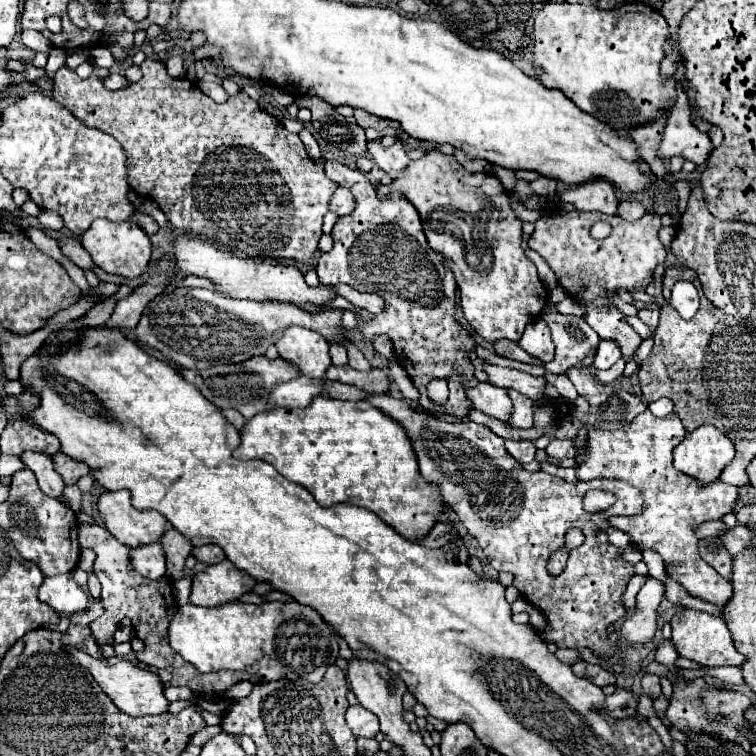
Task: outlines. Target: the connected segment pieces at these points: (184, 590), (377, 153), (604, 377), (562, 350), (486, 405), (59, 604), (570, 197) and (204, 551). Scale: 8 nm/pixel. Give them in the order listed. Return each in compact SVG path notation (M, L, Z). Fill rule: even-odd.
M183 577L183 579L177 579L173 583L173 593L175 593L175 599L179 605L185 605L189 603L189 595L191 595L191 579Z
M379 137L379 139L367 141L367 149L369 149L373 161L375 161L383 171L387 171L393 179L395 179L397 173L399 173L403 167L407 167L407 163L409 163L409 157L407 157L407 153L405 153L405 149L403 149L403 145L401 145L399 141L395 141L391 147L383 147L383 145L381 145L381 137Z
M621 357L611 369L607 369L607 371L597 371L595 375L597 375L597 379L599 379L601 383L611 383L611 381L615 381L615 379L623 373L623 369L625 369L625 359Z
M553 303L541 313L549 323L551 337L555 339L557 355L545 365L547 373L565 373L569 367L583 363L583 359L593 353L599 345L599 335L585 323L585 319L575 315L561 315Z
M479 381L475 387L467 387L465 395L473 403L475 409L479 409L487 415L493 415L501 421L507 421L511 415L511 399L509 399L507 391L501 387Z
M71 575L45 577L39 587L39 599L53 607L59 615L73 615L87 609L87 593L73 581Z
M591 179L577 187L567 187L559 199L563 203L573 203L579 211L599 211L599 213L617 213L617 197L613 185L605 179Z
M201 545L201 547L195 547L193 549L193 555L199 559L199 561L205 561L205 563L221 563L225 559L225 553L219 545Z

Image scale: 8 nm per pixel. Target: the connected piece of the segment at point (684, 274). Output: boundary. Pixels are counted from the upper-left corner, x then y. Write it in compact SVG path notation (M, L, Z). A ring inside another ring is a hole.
M669 267L669 269L665 271L665 281L663 281L663 297L665 297L665 299L671 297L671 287L673 287L679 279L693 281L695 287L697 287L699 293L701 293L701 285L699 285L699 281L697 281L697 275L695 275L691 269L687 269L687 267Z

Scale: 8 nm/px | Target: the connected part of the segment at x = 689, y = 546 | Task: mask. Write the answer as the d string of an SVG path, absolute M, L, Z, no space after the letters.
M651 411L637 415L623 429L607 431L591 427L587 433L587 459L575 471L581 481L607 477L637 487L645 497L643 511L633 517L609 517L611 527L625 531L637 549L657 551L665 563L669 577L681 583L689 595L711 601L715 605L725 605L733 591L731 581L721 577L701 559L695 527L731 513L737 503L739 489L725 485L719 479L709 485L701 485L697 479L683 475L673 467L673 447L685 437L685 433L687 431L677 415L659 419L651 415Z

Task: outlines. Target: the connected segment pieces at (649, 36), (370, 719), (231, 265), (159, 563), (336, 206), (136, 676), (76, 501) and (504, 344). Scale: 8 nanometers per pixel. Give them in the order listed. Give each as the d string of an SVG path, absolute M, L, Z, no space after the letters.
M547 3L535 17L535 69L537 69L537 75L541 79L541 83L545 87L553 87L553 89L561 89L579 109L583 109L585 113L593 115L595 119L607 123L609 127L613 129L633 129L633 127L639 127L639 125L645 125L645 123L651 123L651 121L657 121L659 117L665 117L671 113L671 107L675 105L677 101L677 89L675 89L675 79L669 77L669 79L661 79L659 75L659 65L663 61L663 43L665 43L665 37L669 33L669 26L667 21L659 15L657 9L651 9L649 5L645 3L623 3L619 9L597 9L595 5L581 5L581 3Z
M359 703L347 709L347 725L357 737L375 737L379 733L377 717L371 711L365 711Z
M181 235L175 239L175 255L177 255L177 267L181 277L185 275L197 275L211 279L215 285L221 287L229 297L235 299L275 299L275 301L287 301L287 303L325 303L335 297L331 287L319 285L309 287L303 279L303 273L295 265L287 265L281 261L253 261L253 259L241 259L237 255L231 255L227 251L221 251L213 247L209 241L193 235Z
M161 543L143 545L131 551L131 563L147 579L159 579L165 575L165 551Z
M339 187L331 197L329 209L335 211L337 215L349 215L349 211L353 211L353 207L355 207L353 193L347 187Z
M67 647L65 651L69 651L69 655L73 655L81 667L85 667L93 679L103 687L103 691L113 699L113 703L133 715L133 717L141 717L141 715L159 715L159 713L165 713L167 711L167 705L169 701L165 699L163 695L163 685L159 681L159 677L151 671L145 671L145 669L139 669L137 665L133 665L131 661L127 661L125 657L109 657L109 659L95 659L79 649L73 649L73 647Z
M67 485L65 487L65 497L67 497L67 505L77 513L81 509L81 491L77 485Z
M497 339L497 343L493 343L493 349L497 355L503 355L503 357L509 357L509 359L517 359L517 361L523 361L523 363L539 363L535 357L527 355L517 341L509 341L509 339Z

